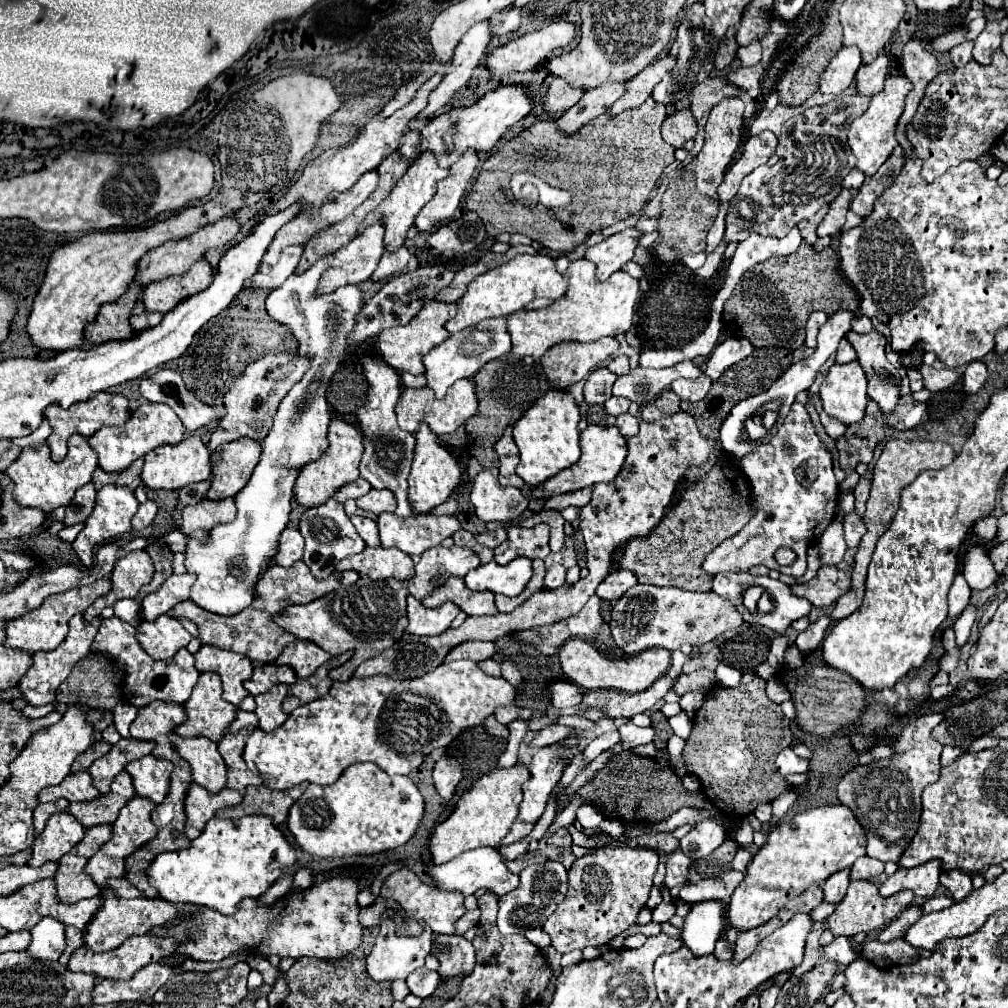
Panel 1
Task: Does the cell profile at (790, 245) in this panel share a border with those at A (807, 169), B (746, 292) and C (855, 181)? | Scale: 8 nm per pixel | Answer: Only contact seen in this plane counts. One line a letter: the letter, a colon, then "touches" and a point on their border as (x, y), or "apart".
A: touches (766, 235)
B: touches (767, 260)
C: apart

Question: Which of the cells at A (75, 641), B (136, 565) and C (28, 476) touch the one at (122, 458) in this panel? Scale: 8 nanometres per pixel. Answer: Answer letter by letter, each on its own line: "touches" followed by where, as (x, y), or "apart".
A: apart
B: apart
C: touches (93, 450)

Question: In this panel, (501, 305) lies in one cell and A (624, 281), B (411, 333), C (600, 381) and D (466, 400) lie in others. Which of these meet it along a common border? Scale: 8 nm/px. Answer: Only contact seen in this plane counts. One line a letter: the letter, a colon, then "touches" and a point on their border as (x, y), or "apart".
A: touches (565, 289)
B: touches (449, 319)
C: apart
D: apart

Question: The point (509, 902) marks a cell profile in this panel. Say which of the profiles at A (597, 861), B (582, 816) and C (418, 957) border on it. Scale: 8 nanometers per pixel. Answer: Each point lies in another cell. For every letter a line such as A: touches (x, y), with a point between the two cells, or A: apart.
A: touches (561, 901)
B: apart
C: apart

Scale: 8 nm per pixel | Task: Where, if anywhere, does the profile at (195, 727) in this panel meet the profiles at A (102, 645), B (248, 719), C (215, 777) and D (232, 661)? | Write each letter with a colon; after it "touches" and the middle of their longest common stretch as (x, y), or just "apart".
A: touches (192, 690)
B: touches (233, 721)
C: touches (195, 737)
D: touches (221, 686)

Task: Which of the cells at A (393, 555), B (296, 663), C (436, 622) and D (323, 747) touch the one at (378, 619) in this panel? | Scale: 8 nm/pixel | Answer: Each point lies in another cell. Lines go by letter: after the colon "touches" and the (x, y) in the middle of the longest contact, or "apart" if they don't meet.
A: touches (371, 578)
B: touches (317, 645)
C: touches (406, 612)
D: touches (343, 681)

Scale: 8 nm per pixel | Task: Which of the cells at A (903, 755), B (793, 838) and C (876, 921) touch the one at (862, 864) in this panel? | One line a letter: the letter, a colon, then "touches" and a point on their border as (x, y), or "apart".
A: touches (875, 858)
B: touches (856, 860)
C: touches (860, 879)

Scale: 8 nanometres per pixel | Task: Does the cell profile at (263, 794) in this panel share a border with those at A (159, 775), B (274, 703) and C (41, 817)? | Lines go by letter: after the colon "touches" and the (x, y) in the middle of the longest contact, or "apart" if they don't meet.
A: apart
B: apart
C: apart

